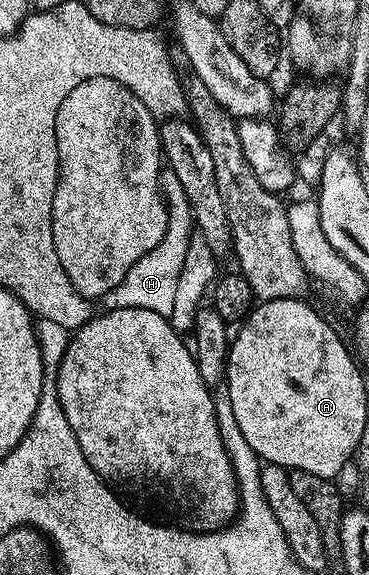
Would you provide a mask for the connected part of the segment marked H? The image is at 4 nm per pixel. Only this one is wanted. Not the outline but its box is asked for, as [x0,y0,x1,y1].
[103,167,195,318]

